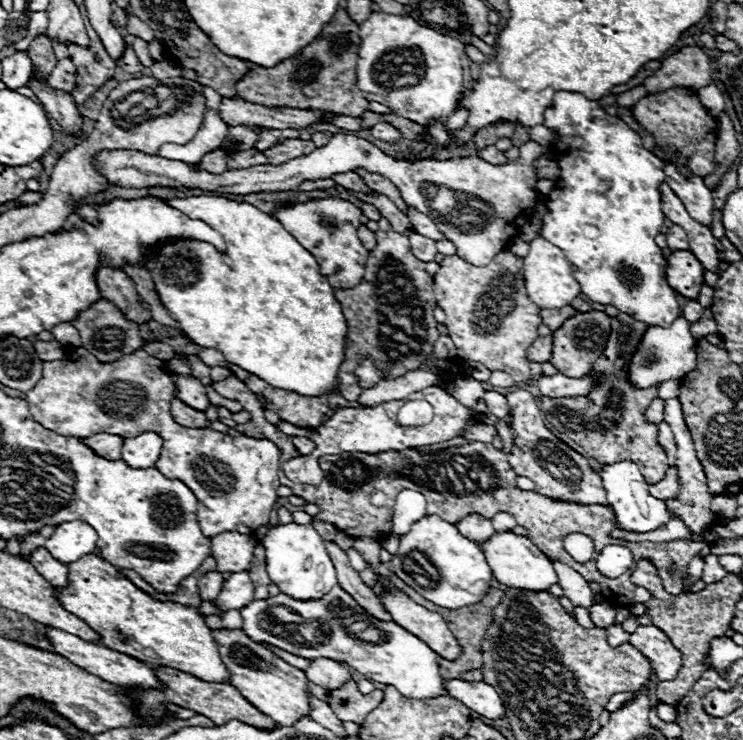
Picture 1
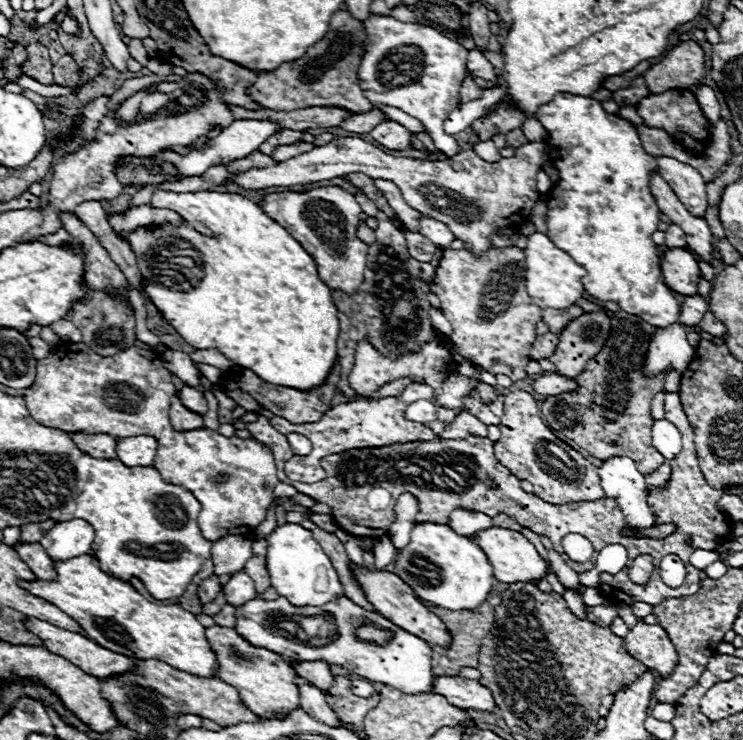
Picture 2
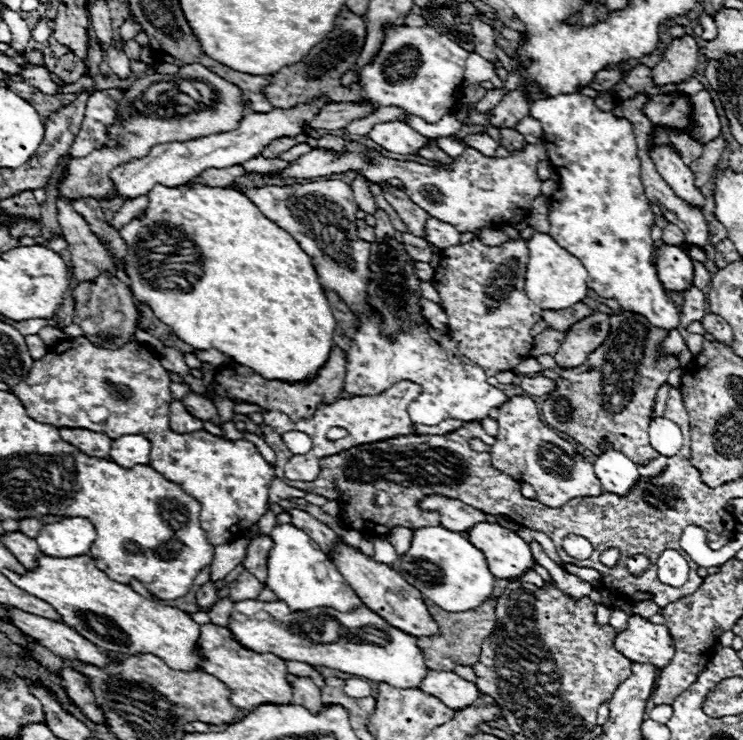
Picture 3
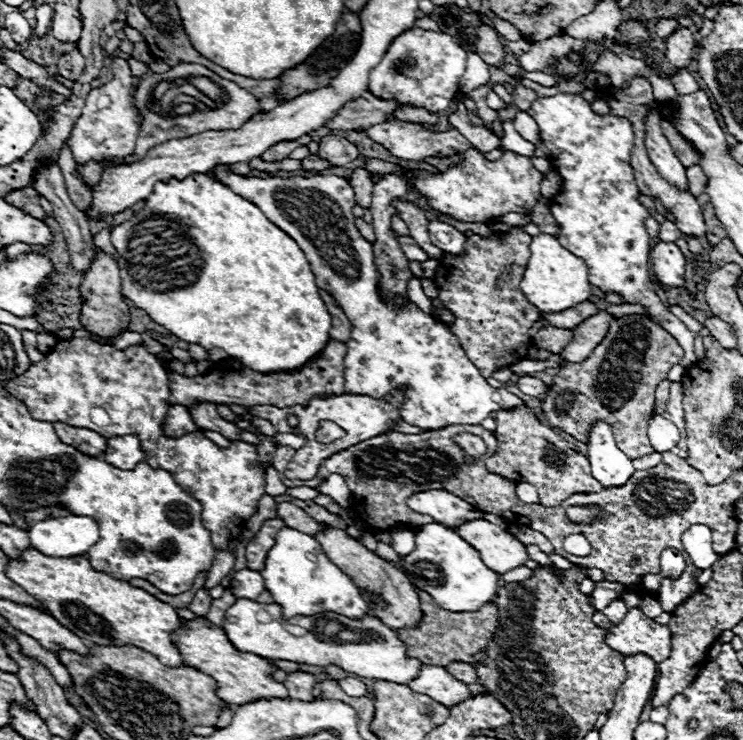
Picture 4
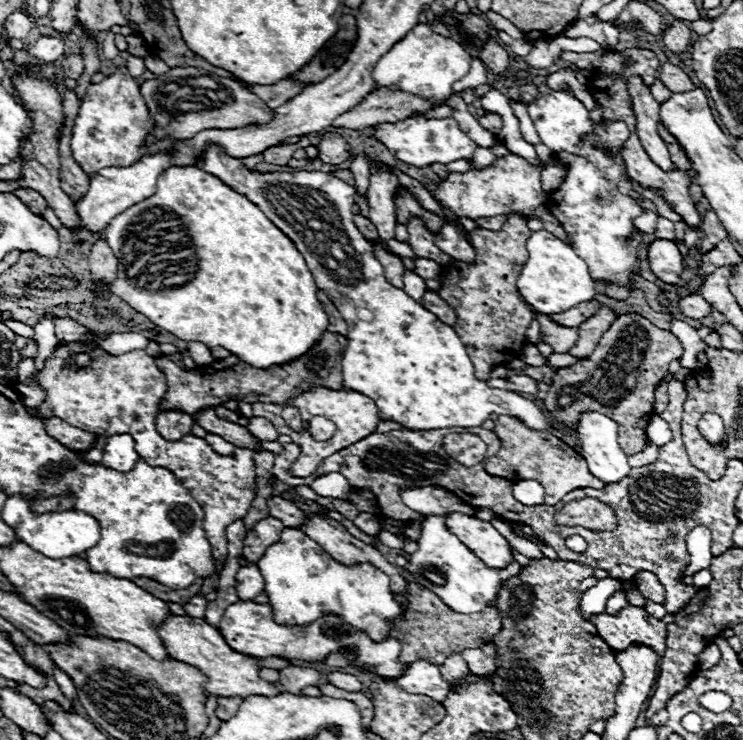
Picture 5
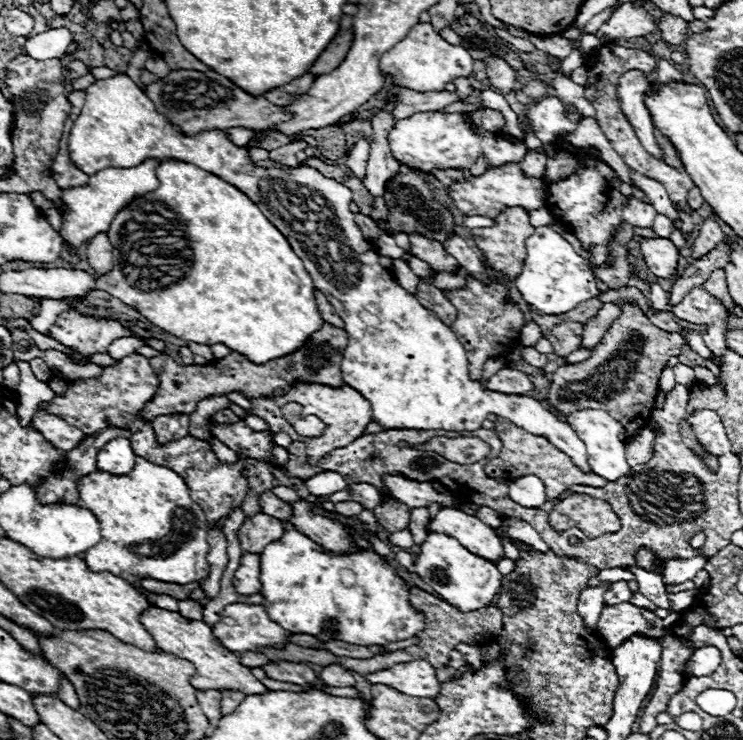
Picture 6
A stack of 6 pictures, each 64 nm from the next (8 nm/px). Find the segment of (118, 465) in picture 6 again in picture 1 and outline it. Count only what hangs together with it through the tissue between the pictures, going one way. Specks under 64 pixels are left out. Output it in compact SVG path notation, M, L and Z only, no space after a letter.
M144 432L136 438L126 438L122 444L122 460L132 468L152 468L160 456L162 438L156 432Z

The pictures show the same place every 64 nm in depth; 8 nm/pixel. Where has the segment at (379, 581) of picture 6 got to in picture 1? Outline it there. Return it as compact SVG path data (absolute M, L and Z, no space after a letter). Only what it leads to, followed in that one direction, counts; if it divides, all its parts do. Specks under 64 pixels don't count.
M294 522L276 526L260 542L266 548L266 570L272 584L276 584L294 600L318 600L328 594L334 584L338 584L334 564L322 544L322 538L312 526L302 526Z

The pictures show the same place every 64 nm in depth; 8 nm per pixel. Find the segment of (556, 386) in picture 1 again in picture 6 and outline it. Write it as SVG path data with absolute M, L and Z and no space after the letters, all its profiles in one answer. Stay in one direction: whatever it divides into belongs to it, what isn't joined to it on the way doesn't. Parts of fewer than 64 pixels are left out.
M504 366L502 370L498 370L490 380L488 386L492 392L506 392L506 394L526 394L532 390L532 382L530 378L520 372L514 370L510 366Z

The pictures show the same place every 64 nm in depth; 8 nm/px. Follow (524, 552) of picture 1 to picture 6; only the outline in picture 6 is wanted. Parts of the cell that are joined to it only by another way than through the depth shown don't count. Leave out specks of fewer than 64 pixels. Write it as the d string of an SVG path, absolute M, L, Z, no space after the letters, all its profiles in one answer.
M440 508L438 514L428 522L428 532L446 532L448 536L454 536L464 548L470 548L470 552L496 562L504 556L502 544L496 536L496 530L480 522L476 516L464 514L456 508Z

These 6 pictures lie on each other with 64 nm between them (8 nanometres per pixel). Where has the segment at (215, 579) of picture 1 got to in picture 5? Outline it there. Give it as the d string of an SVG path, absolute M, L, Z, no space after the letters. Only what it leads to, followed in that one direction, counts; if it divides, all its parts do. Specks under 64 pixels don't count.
M194 596L192 600L188 600L182 608L186 612L186 616L194 616L194 618L202 618L204 616L204 610L206 610L206 600L204 596Z

